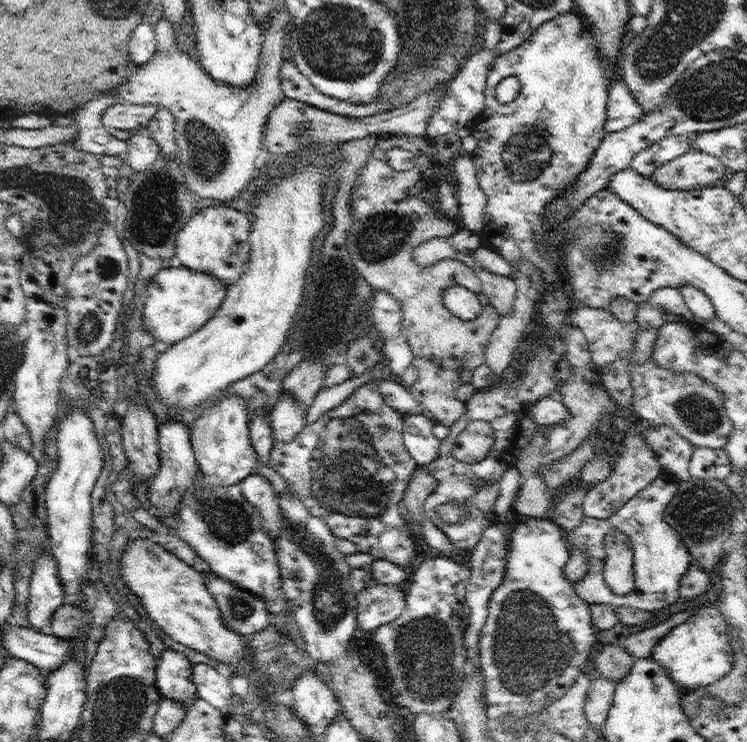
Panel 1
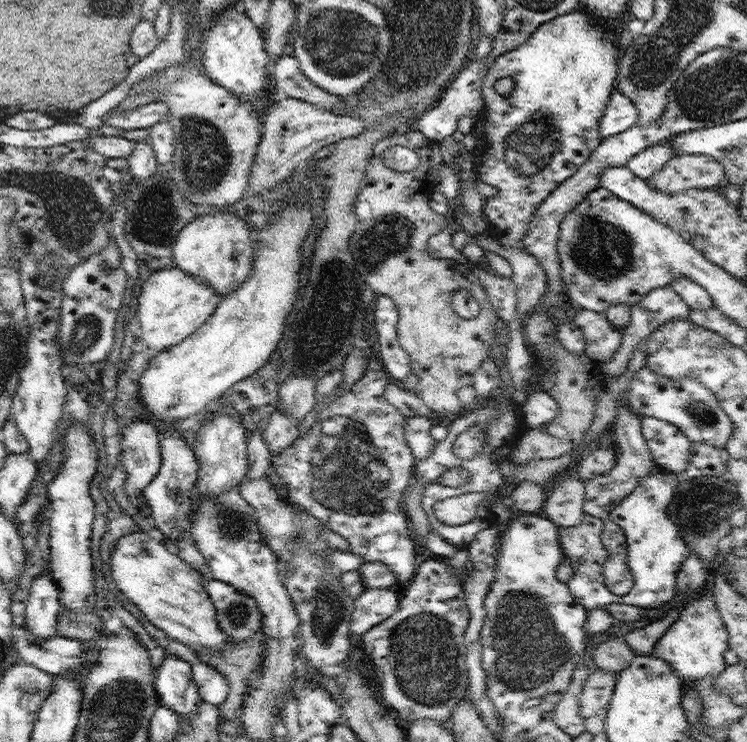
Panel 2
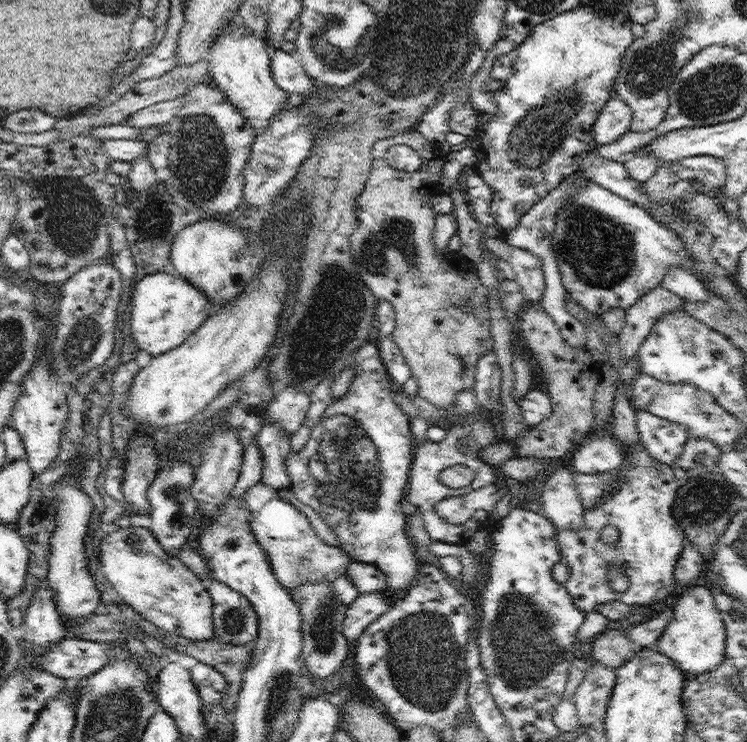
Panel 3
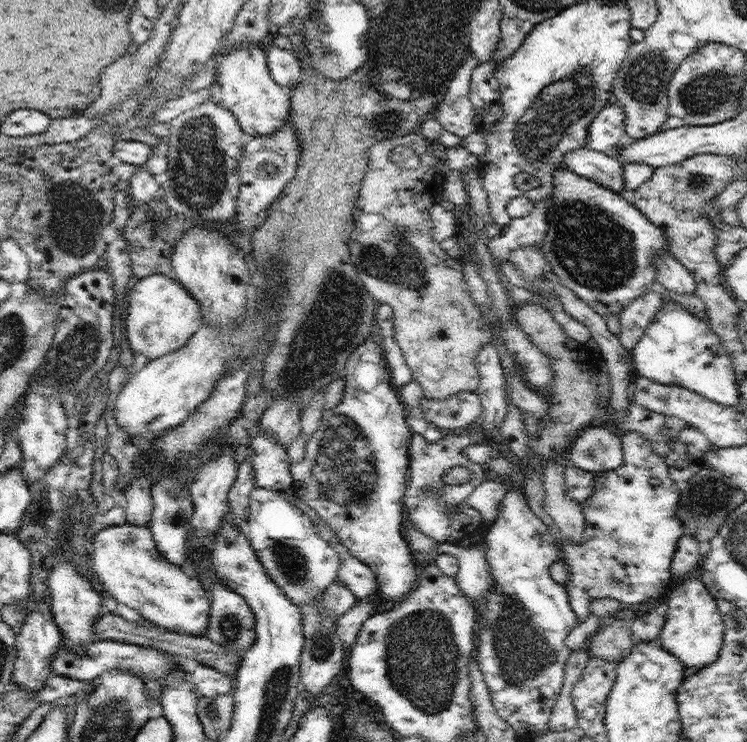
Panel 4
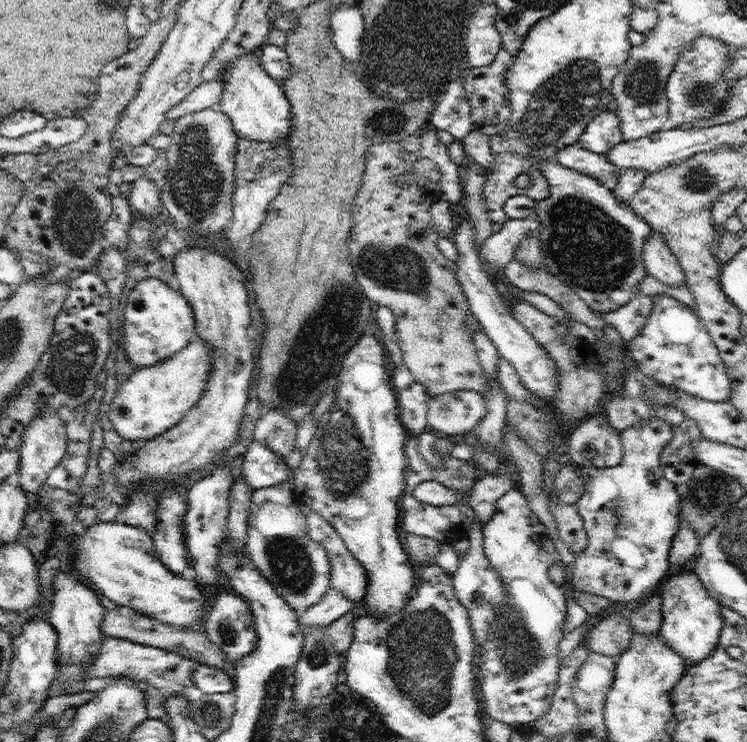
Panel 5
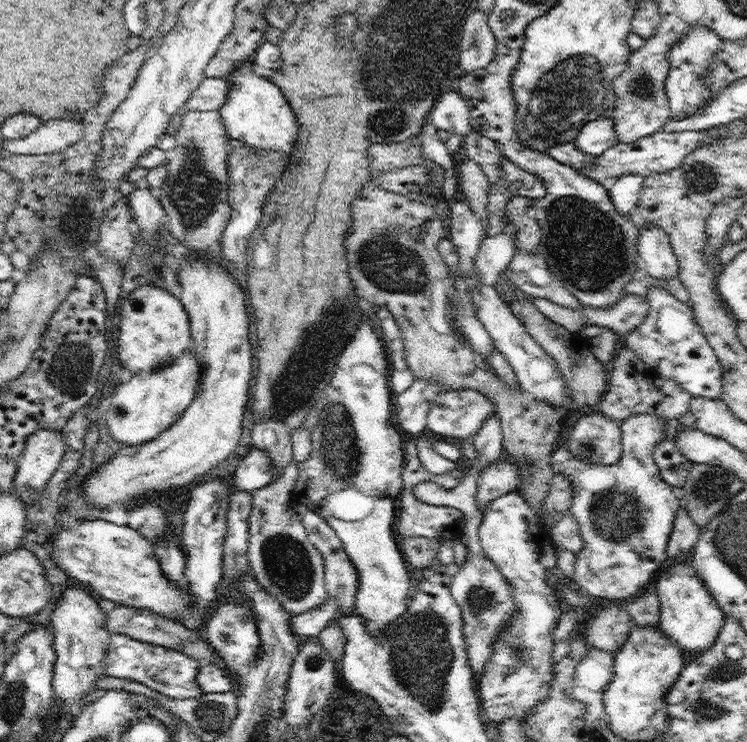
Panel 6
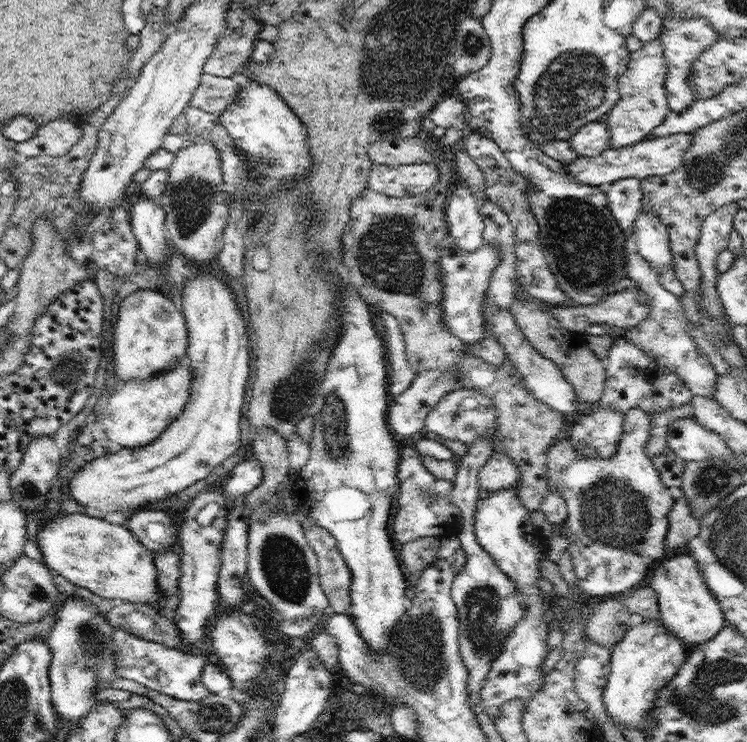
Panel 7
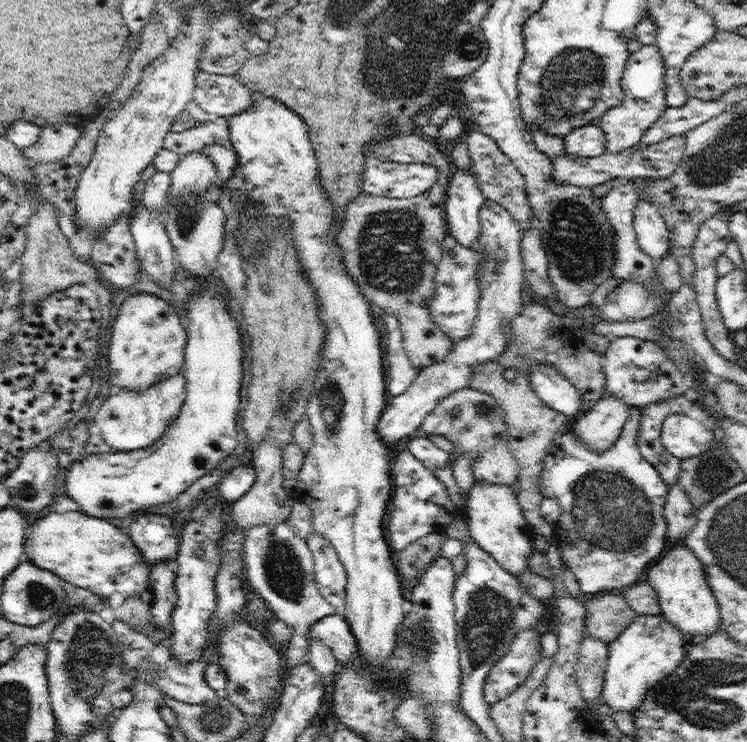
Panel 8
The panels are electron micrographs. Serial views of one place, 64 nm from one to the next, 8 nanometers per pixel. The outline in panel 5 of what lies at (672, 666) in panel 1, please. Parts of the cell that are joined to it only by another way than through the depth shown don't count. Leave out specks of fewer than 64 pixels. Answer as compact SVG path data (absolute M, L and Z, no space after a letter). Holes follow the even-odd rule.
M692 567L672 569L670 575L660 584L658 593L663 598L663 621L658 632L661 638L686 664L708 658L717 647L721 628L724 626L719 602L708 594Z

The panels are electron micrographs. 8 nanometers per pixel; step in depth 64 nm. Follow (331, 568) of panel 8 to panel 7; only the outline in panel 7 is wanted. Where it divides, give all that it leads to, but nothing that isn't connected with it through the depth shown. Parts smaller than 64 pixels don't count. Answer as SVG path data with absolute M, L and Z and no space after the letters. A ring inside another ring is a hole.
M310 516L303 522L305 538L318 560L321 587L328 597L332 613L347 613L351 607L352 574L339 554L337 540Z

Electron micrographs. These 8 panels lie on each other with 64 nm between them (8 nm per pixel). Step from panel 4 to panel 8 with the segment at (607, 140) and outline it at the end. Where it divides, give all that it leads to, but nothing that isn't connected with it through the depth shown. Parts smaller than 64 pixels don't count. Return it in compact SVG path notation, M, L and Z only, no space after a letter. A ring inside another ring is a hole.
M592 122L578 127L564 138L566 156L568 157L595 157L606 150L606 133Z

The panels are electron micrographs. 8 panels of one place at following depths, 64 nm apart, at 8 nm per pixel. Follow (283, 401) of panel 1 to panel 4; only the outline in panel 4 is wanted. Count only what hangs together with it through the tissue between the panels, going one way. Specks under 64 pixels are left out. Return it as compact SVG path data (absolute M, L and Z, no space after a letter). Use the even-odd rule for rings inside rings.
M259 433L252 439L253 475L256 486L272 490L290 488L293 478L287 448L272 435Z

